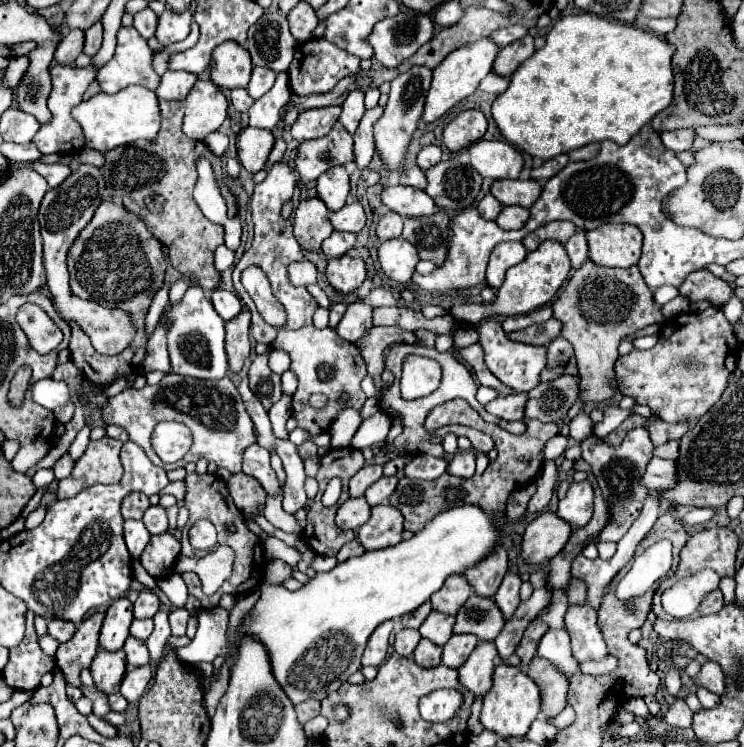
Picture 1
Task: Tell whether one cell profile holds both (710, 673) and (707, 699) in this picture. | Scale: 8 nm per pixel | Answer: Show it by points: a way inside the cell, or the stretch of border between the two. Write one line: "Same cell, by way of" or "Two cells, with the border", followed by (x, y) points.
Two cells, with the border (695, 688), (705, 687), (707, 690), (713, 692), (714, 694), (717, 694), (720, 697)

